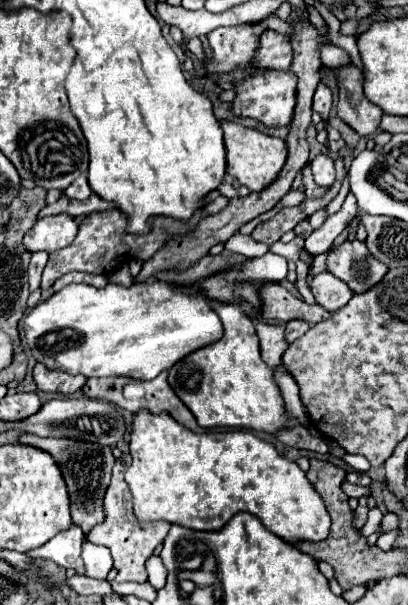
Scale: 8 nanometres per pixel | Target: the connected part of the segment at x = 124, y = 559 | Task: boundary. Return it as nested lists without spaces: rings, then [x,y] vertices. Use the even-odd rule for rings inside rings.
[[[124,454],[122,458],[116,460],[114,472],[112,472],[112,482],[106,490],[106,498],[104,498],[104,510],[106,510],[106,520],[98,526],[92,528],[92,532],[88,534],[88,542],[92,544],[102,544],[106,548],[110,548],[112,558],[114,558],[114,568],[118,570],[116,580],[118,582],[146,582],[146,568],[144,562],[152,556],[154,548],[158,544],[164,542],[170,524],[166,522],[148,522],[148,524],[140,524],[132,512],[132,502],[130,502],[130,492],[128,492],[128,484],[124,482],[124,472],[128,468],[128,464],[132,462],[130,454]]]

